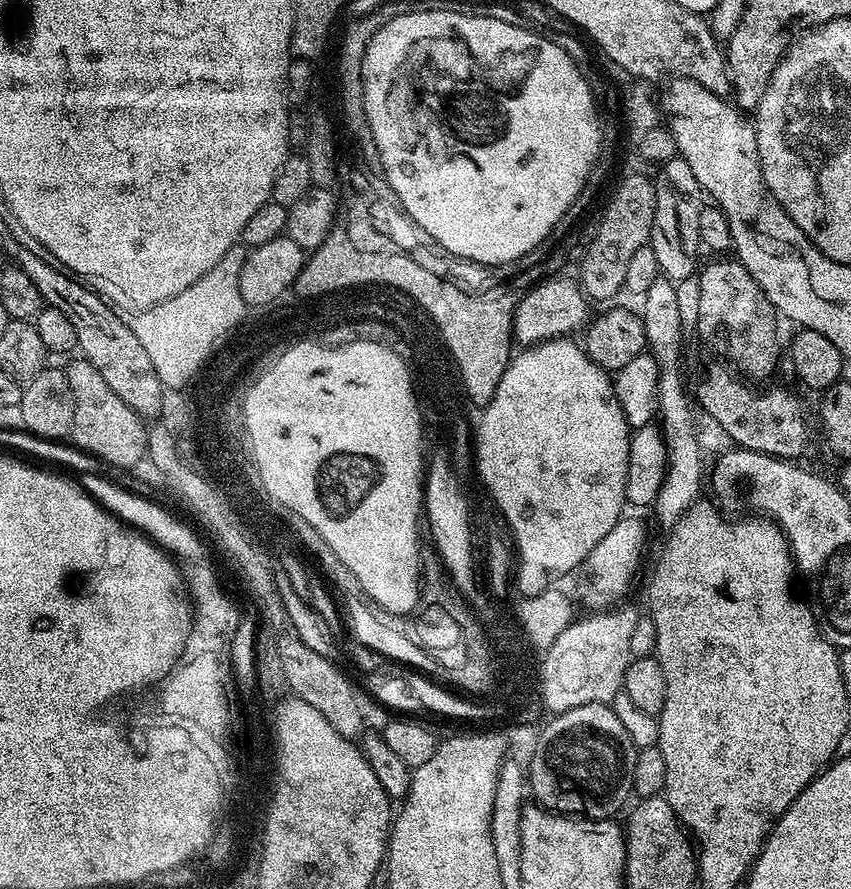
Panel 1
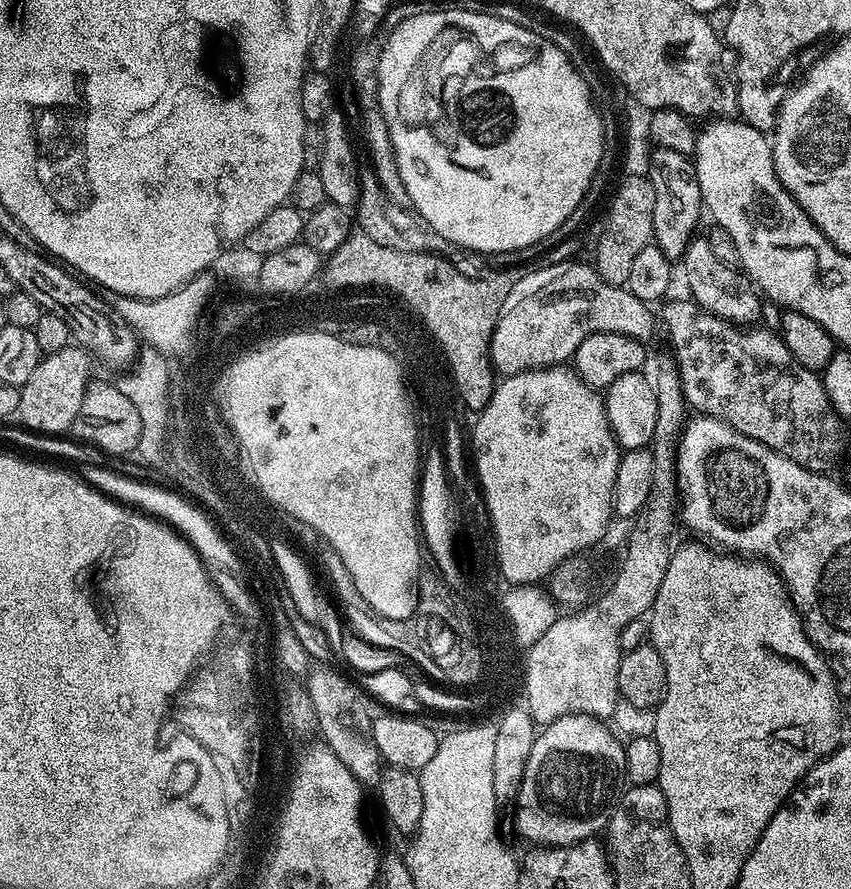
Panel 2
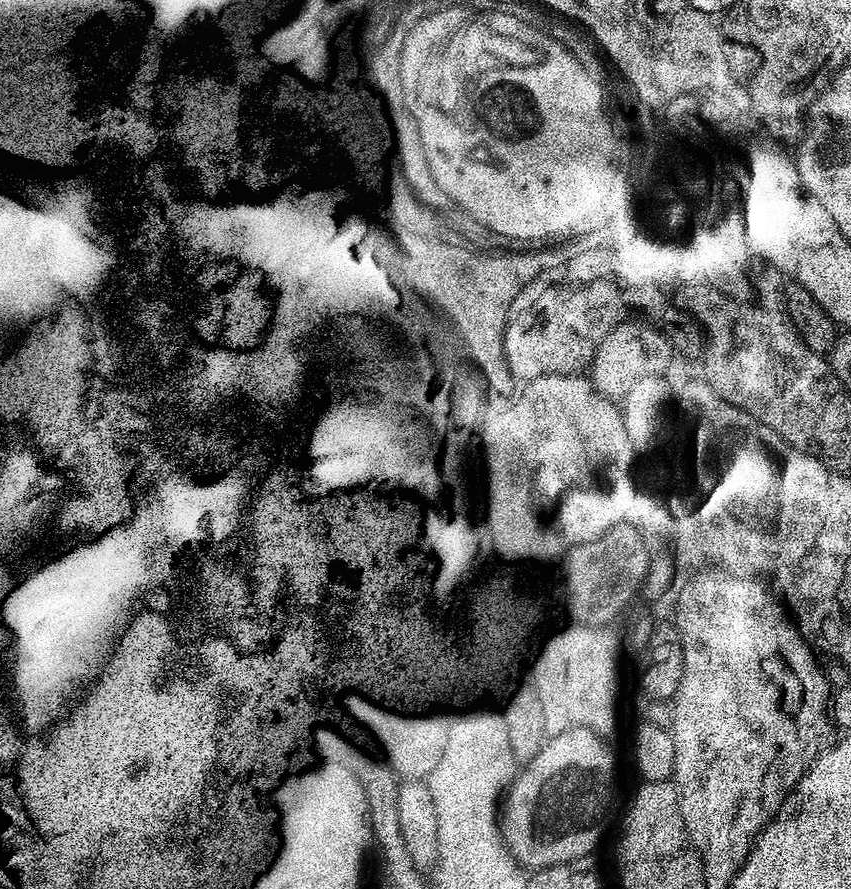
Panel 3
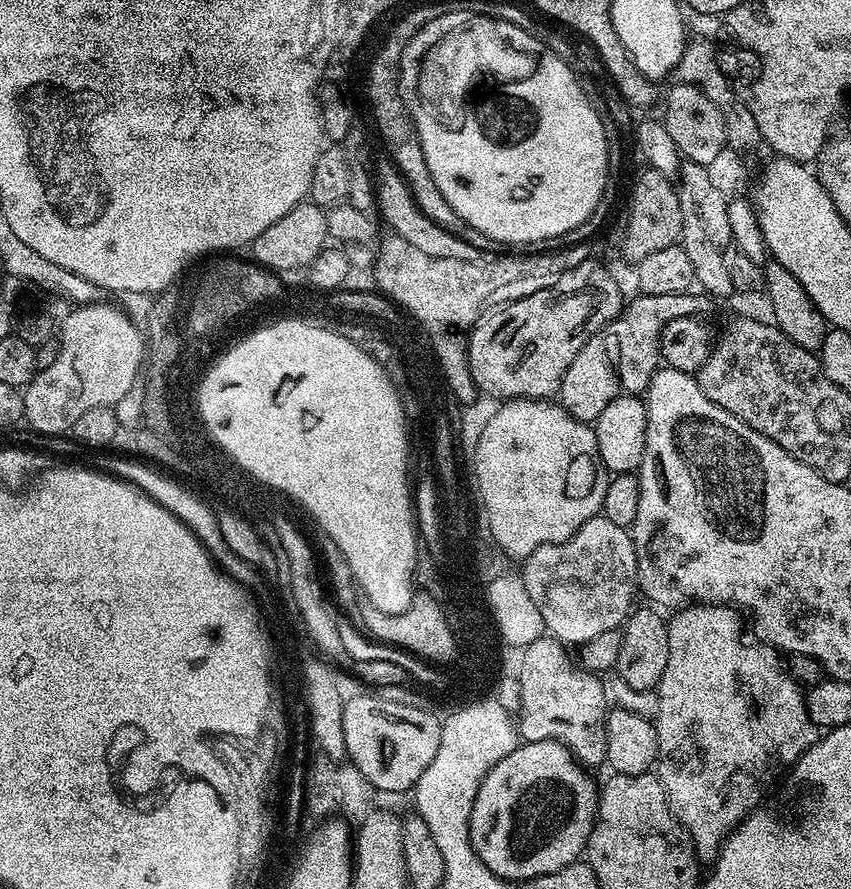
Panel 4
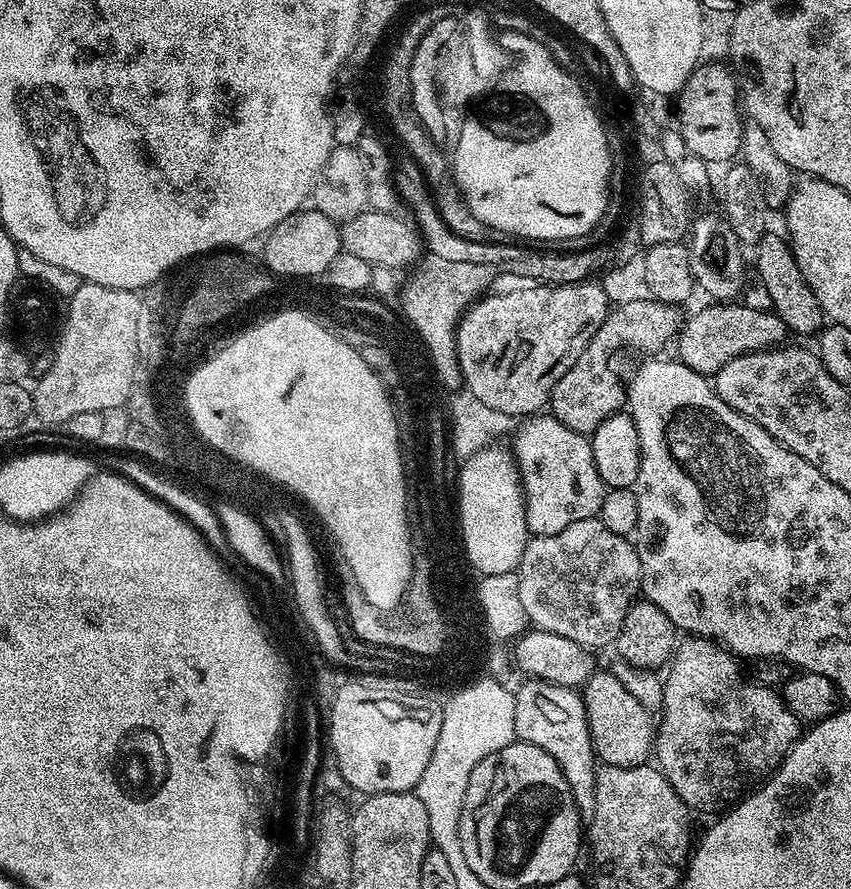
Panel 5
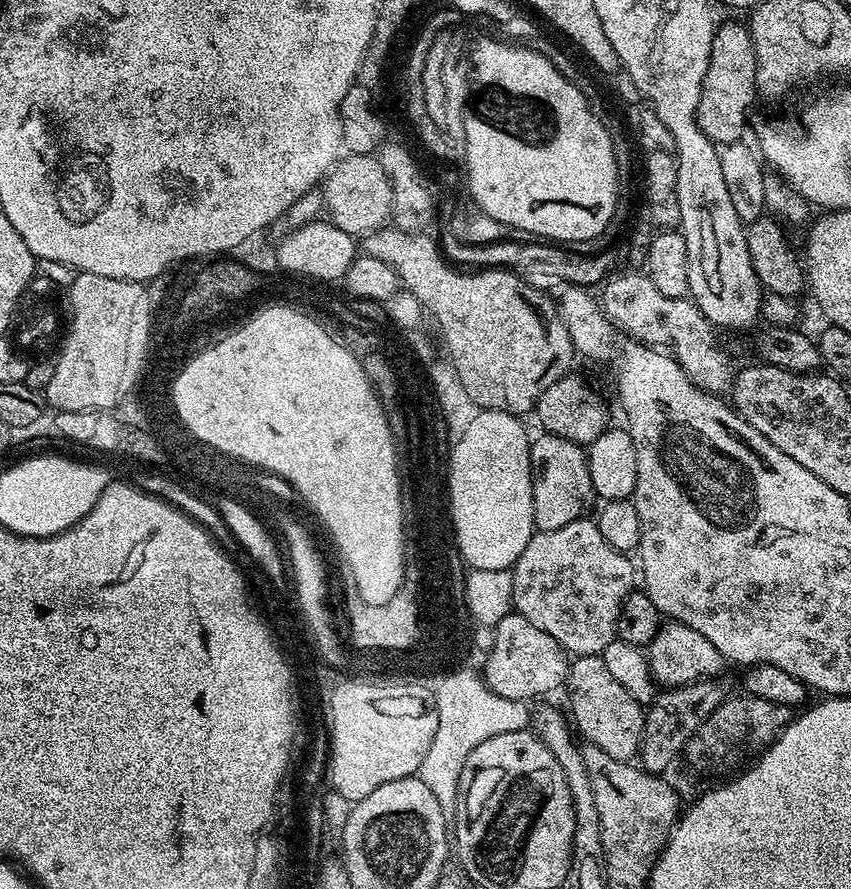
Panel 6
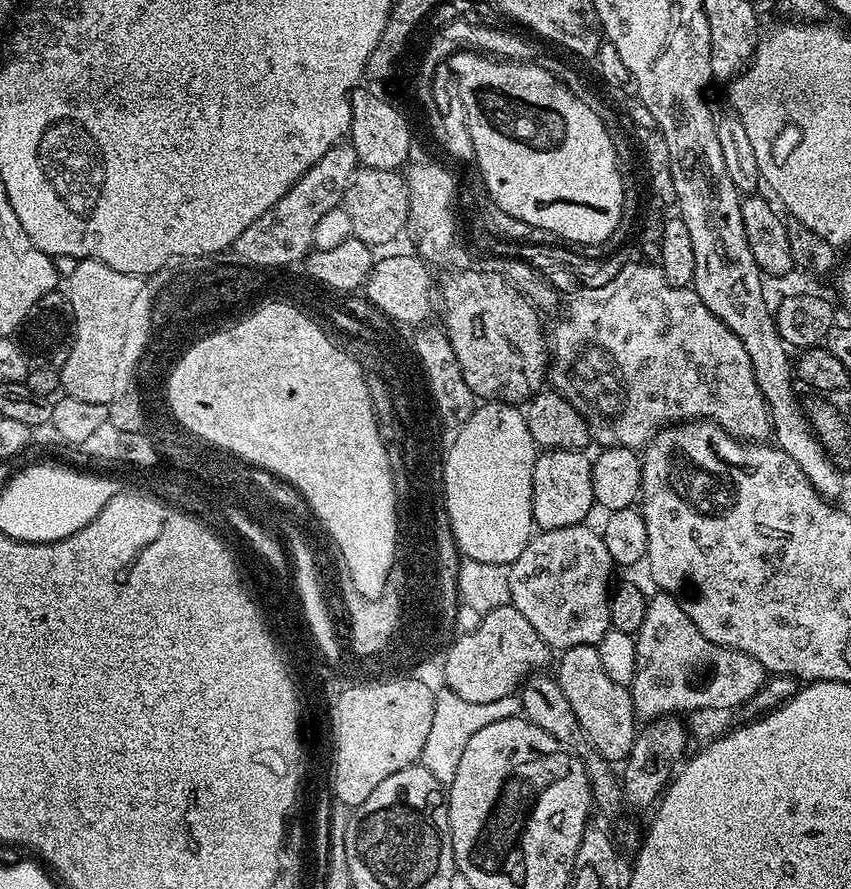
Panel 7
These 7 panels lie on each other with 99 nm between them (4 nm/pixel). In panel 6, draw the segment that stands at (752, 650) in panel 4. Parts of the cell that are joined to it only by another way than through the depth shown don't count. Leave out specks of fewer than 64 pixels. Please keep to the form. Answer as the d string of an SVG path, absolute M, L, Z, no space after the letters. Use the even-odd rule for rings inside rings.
M739 695L733 700L732 697L725 699L724 703L719 704L712 711L708 721L697 732L692 733L682 753L683 759L688 759L690 767L720 776L716 778L727 777L743 769L753 758L759 757L760 753L772 745L780 731L788 725L790 709L786 706L757 696Z

